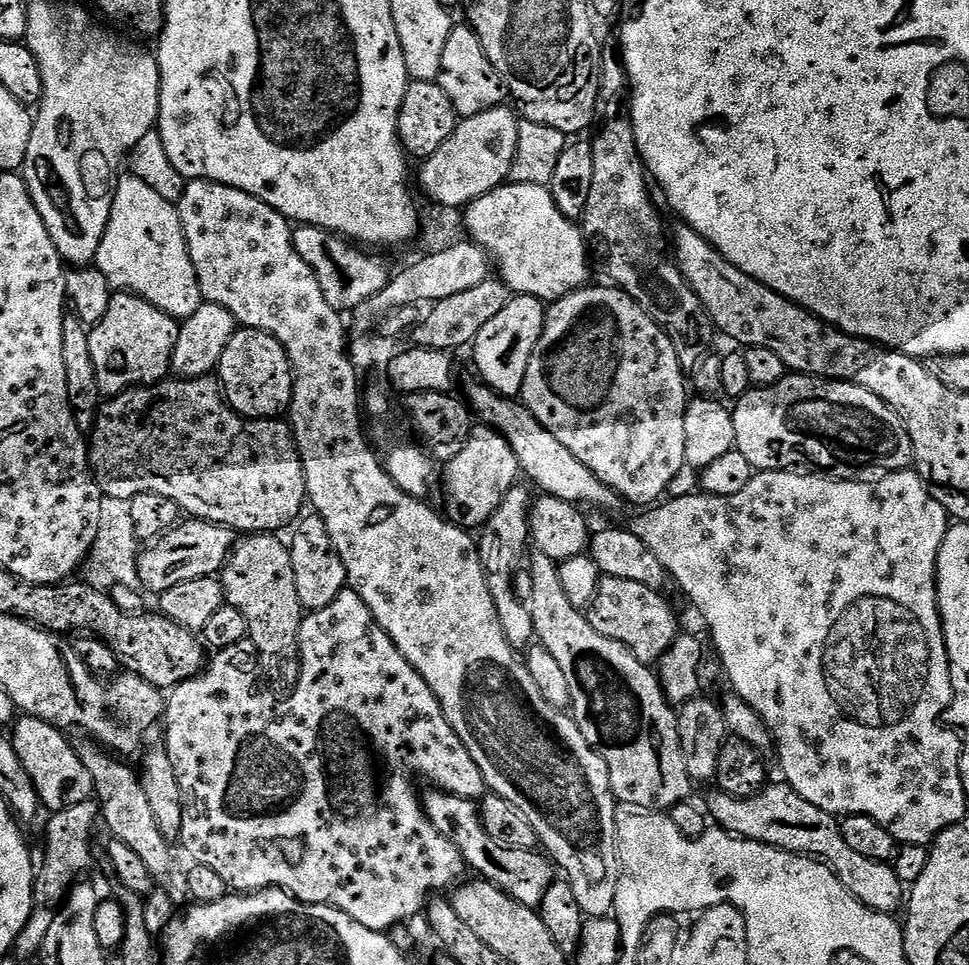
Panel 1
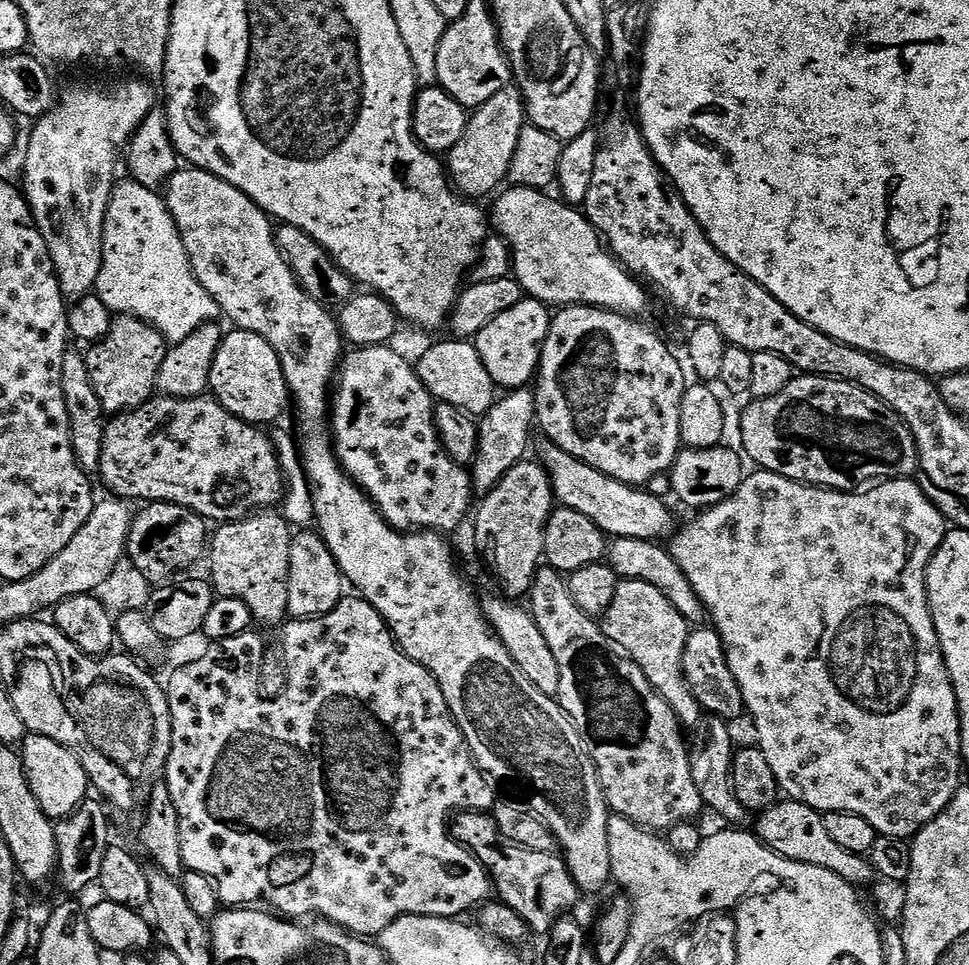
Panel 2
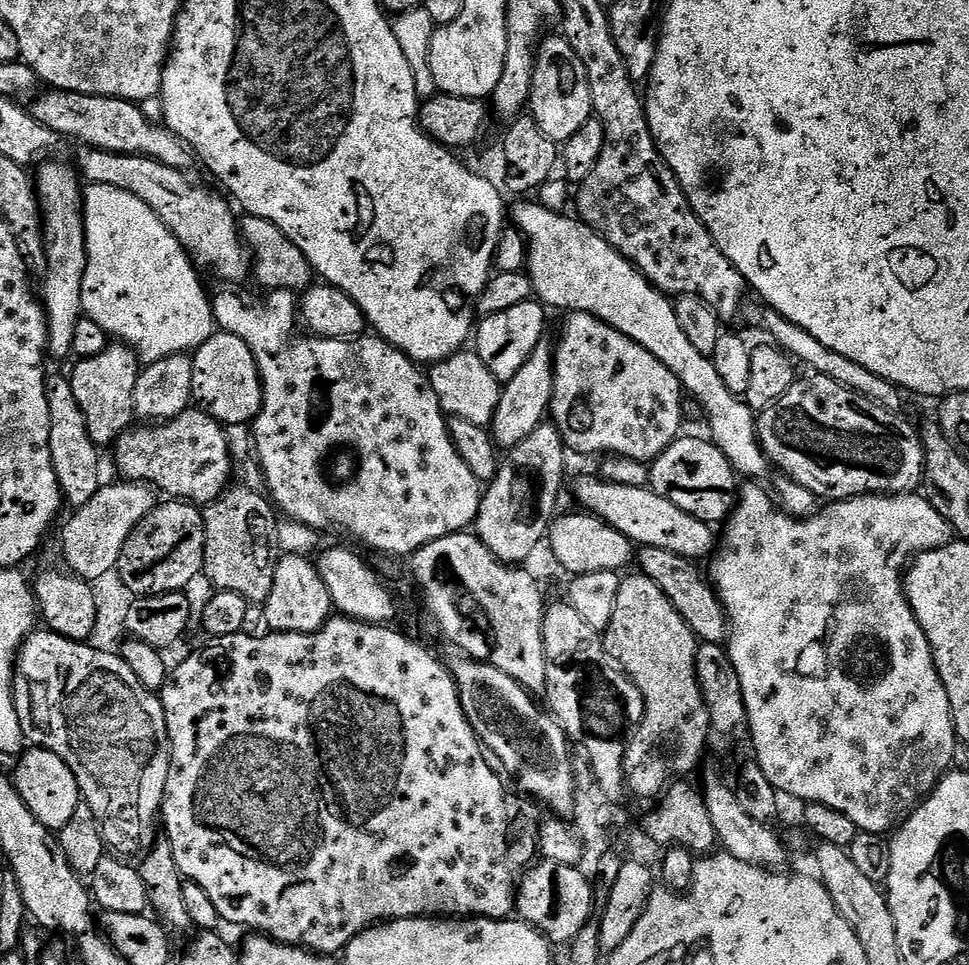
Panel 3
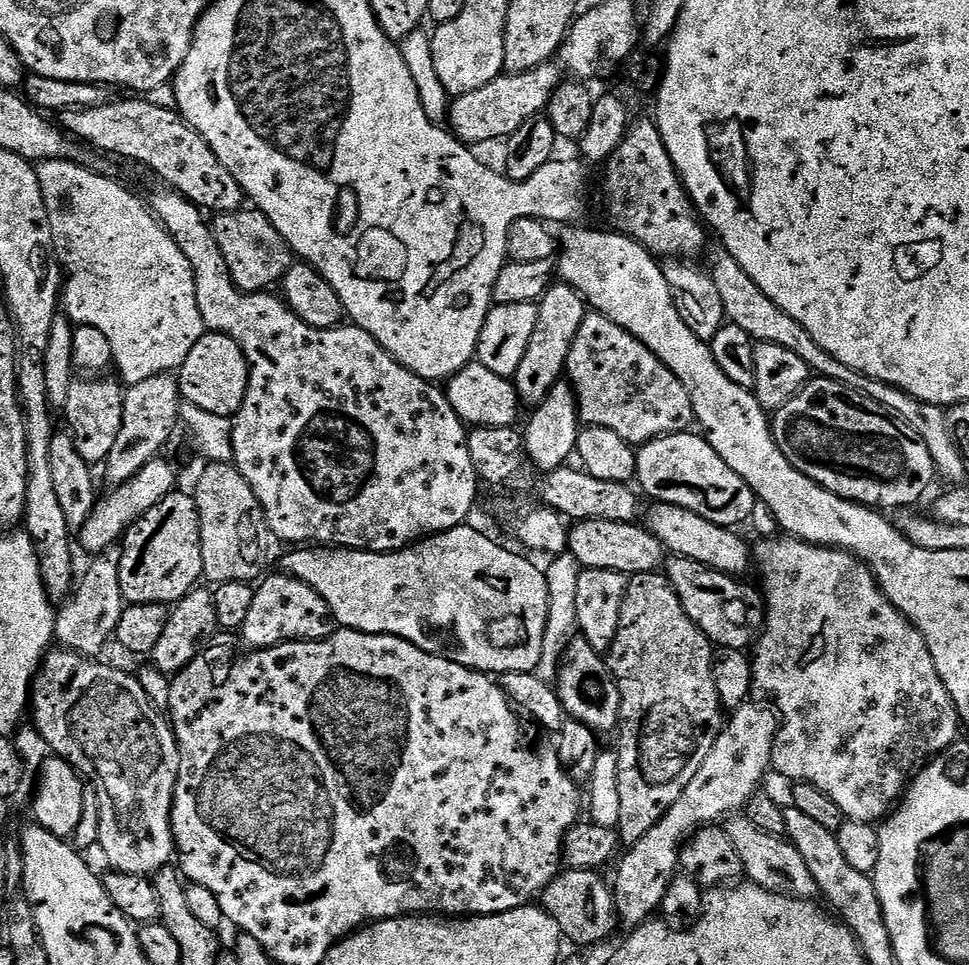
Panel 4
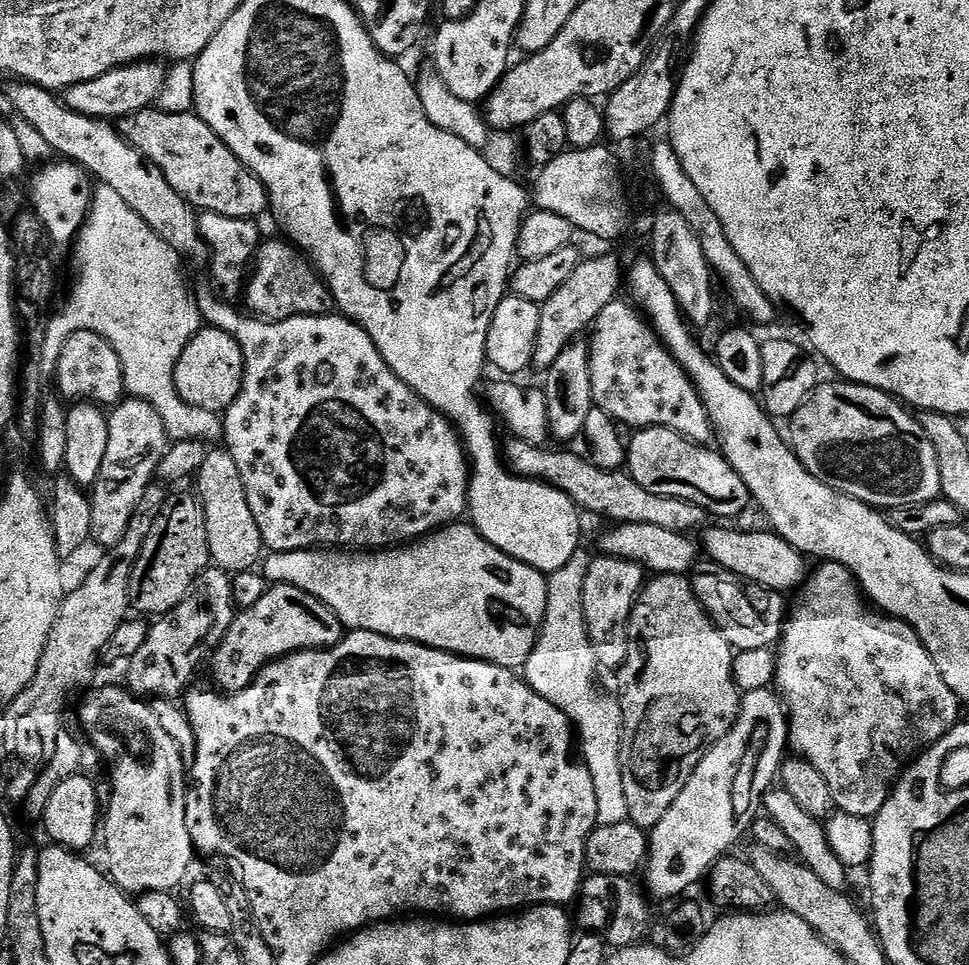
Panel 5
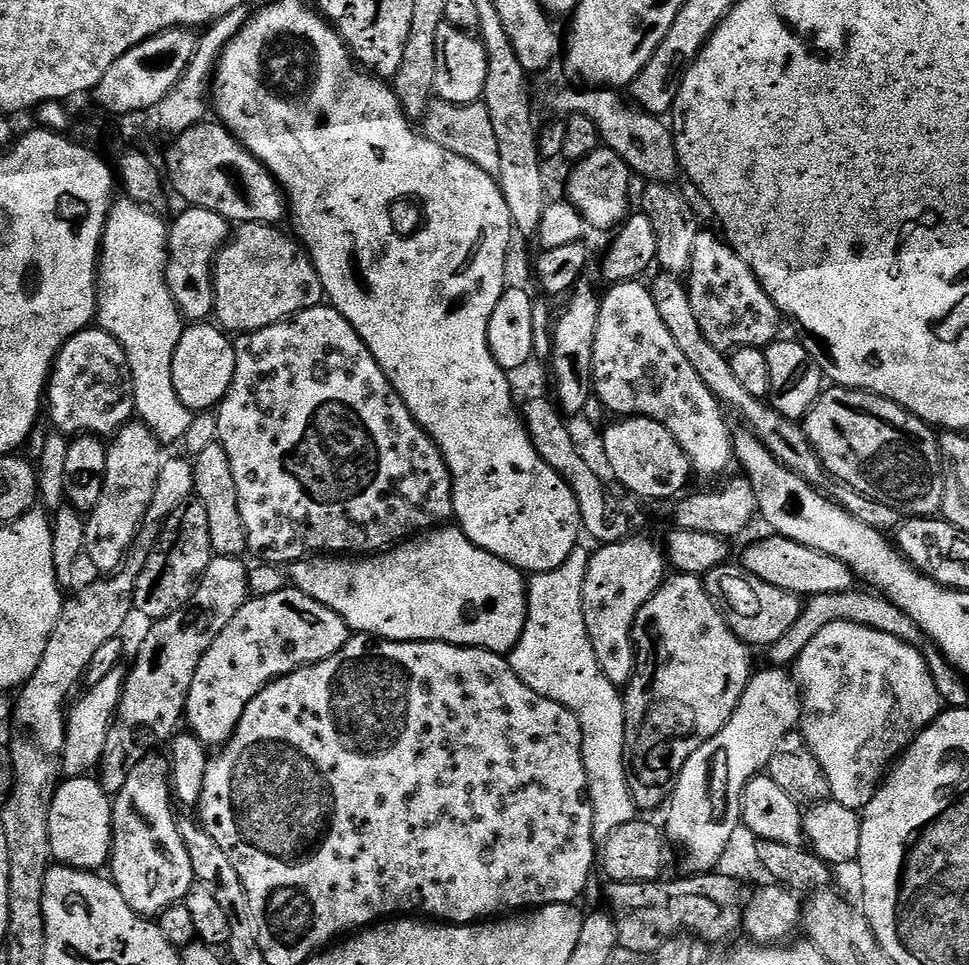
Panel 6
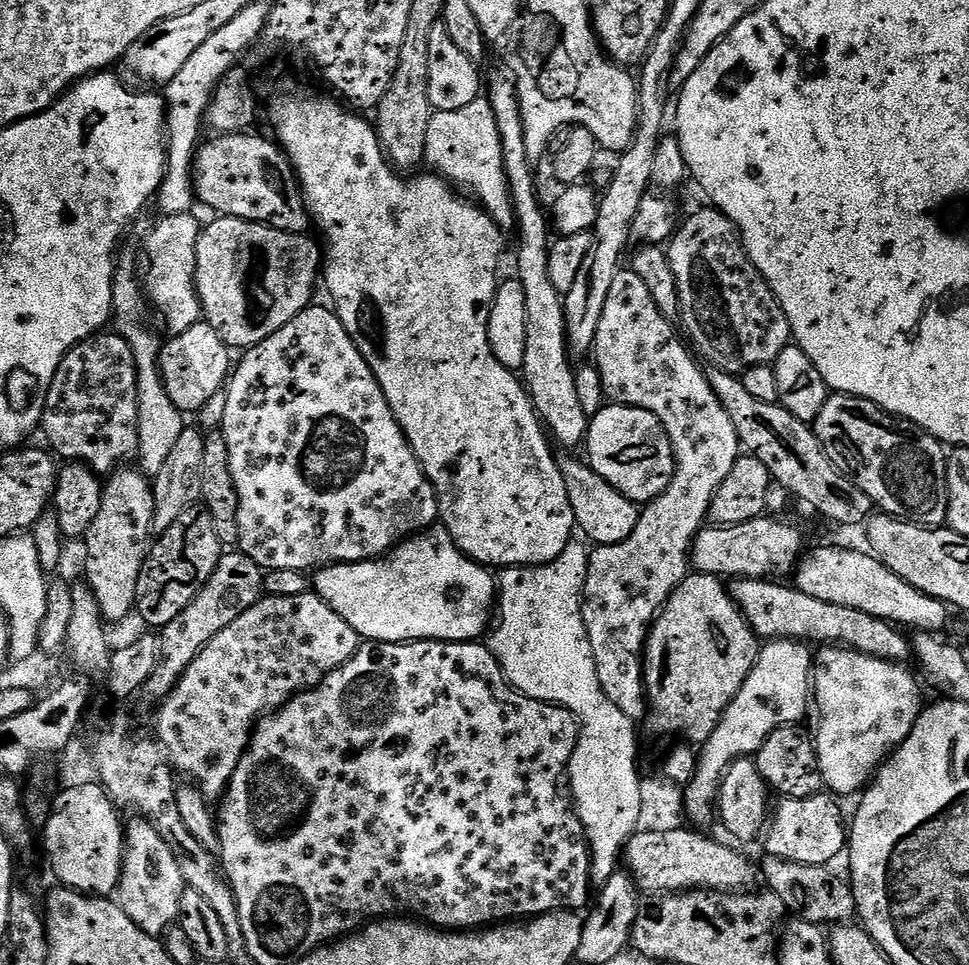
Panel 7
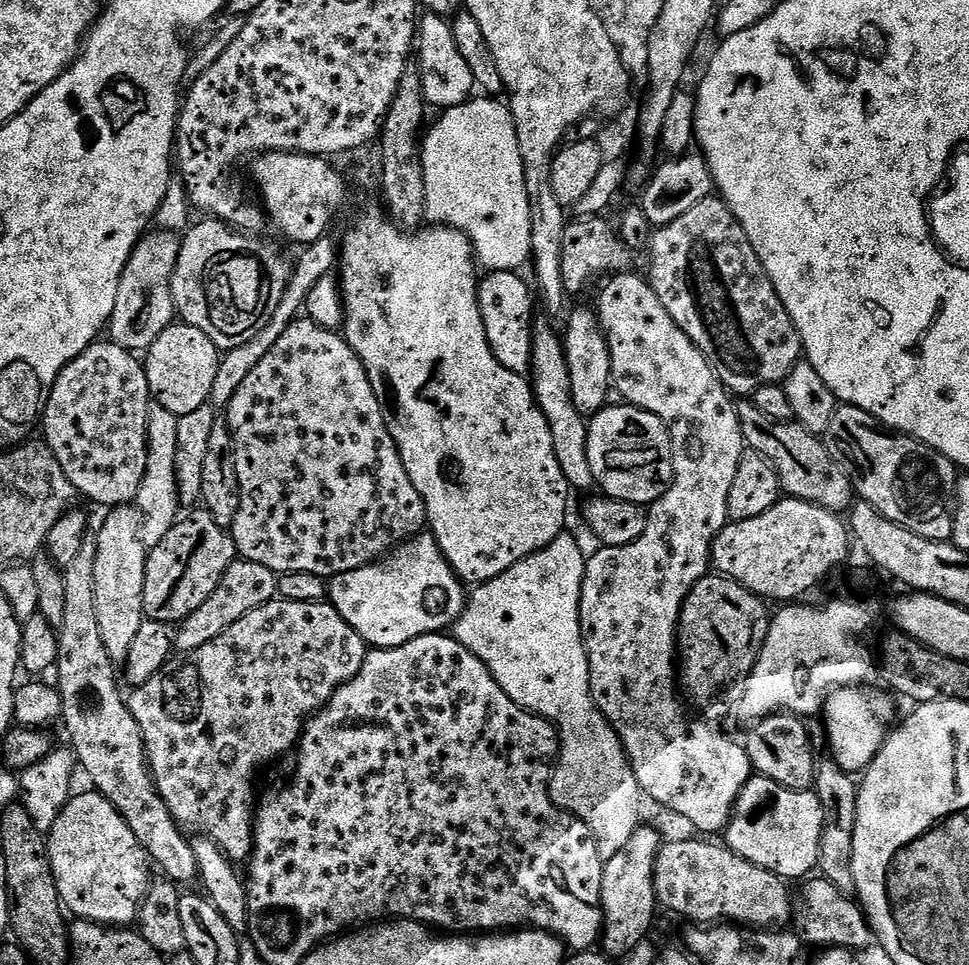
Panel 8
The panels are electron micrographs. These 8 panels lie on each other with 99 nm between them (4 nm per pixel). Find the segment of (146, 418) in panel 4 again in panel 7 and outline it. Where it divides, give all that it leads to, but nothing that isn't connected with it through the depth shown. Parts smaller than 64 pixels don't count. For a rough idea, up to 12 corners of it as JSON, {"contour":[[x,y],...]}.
{"contour":[[107,477],[82,545],[105,621],[136,607],[150,551],[153,481]]}

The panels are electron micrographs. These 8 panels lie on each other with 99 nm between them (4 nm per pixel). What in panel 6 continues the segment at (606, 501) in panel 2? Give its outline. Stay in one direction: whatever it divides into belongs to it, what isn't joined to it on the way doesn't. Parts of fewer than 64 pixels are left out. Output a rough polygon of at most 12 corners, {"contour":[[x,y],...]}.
{"contour":[[768,534],[742,567],[801,598],[841,592],[838,558]]}

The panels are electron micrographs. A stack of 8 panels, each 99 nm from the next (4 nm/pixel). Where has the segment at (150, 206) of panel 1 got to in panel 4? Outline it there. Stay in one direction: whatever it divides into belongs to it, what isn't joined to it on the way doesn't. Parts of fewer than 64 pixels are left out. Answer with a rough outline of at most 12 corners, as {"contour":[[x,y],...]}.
{"contour":[[35,165],[63,315],[125,385],[206,334],[194,270],[116,178]]}

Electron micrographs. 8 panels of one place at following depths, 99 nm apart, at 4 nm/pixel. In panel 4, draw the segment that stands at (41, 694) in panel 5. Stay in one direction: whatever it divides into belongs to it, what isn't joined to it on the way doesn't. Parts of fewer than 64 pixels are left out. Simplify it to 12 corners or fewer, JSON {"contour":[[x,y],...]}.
{"contour":[[119,551],[57,611],[59,647],[99,657],[125,607]]}

